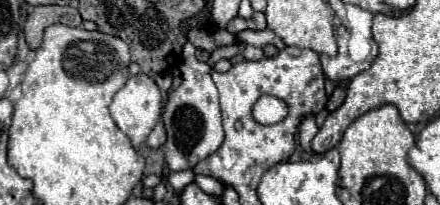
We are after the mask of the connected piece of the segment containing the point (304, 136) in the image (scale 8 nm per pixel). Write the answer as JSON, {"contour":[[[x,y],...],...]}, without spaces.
{"contour":[[[305,115],[299,123],[299,137],[301,137],[301,147],[313,155],[311,151],[311,139],[317,133],[317,123],[315,123],[315,115]]]}

